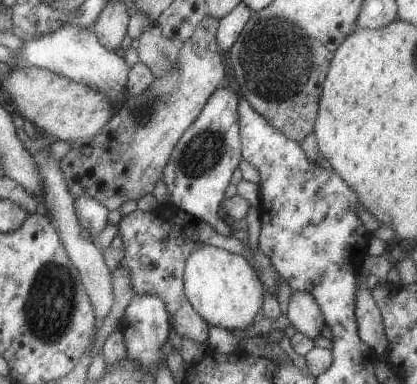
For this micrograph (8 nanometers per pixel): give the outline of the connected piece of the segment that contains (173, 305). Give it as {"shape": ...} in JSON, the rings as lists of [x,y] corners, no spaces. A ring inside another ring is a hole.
{"shape":[[[167,202],[158,205],[153,211],[136,209],[121,216],[117,226],[124,253],[121,263],[129,270],[131,289],[134,293],[138,296],[159,296],[164,301],[168,322],[178,338],[188,337],[207,345],[209,326],[187,301],[183,279],[185,260],[192,251],[205,245],[200,242],[198,236],[198,223],[199,220],[193,219],[187,212],[177,210],[173,204]]]}

